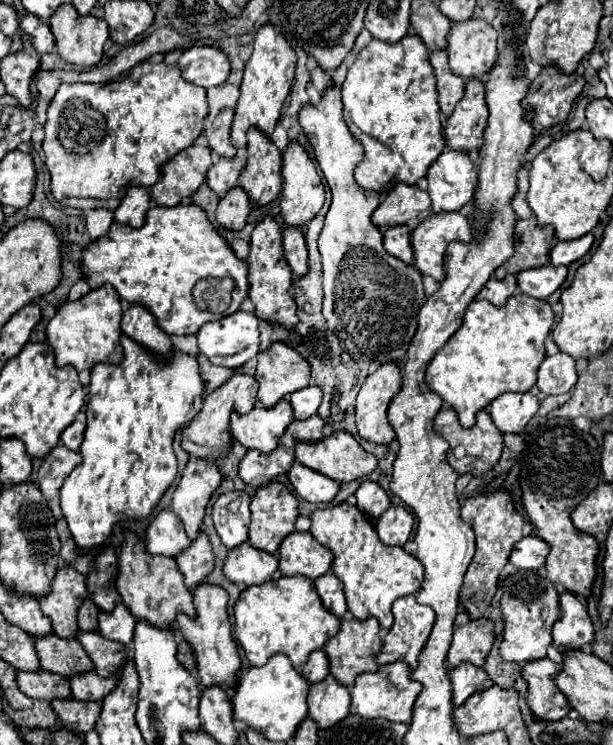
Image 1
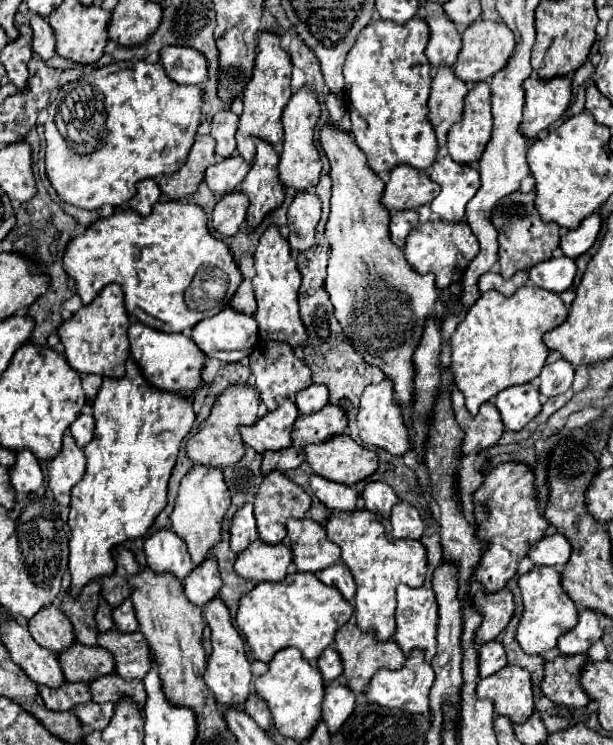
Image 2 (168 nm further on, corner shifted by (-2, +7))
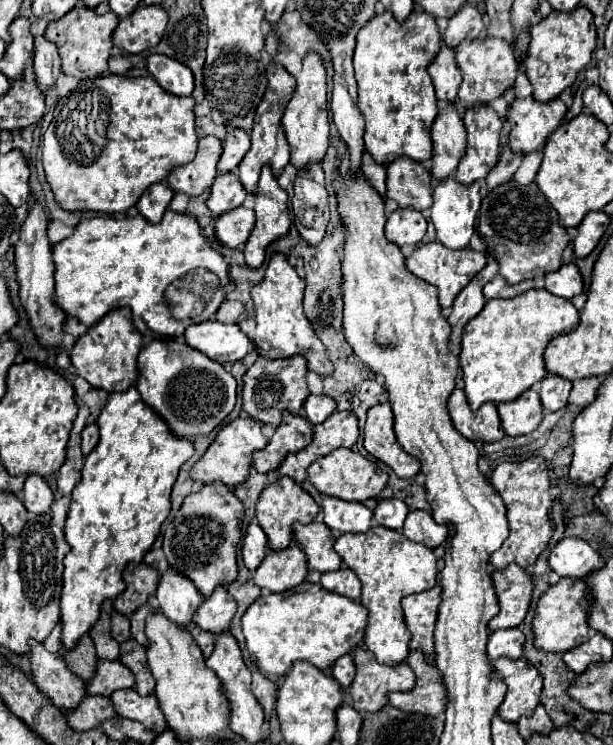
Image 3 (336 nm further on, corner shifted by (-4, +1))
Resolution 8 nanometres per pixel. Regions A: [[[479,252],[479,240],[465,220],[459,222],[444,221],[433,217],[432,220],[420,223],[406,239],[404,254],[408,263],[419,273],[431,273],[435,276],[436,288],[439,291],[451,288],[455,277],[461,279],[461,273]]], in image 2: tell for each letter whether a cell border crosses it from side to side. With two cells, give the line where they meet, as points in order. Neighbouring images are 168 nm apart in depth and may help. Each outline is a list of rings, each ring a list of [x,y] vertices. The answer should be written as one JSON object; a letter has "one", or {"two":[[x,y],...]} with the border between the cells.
{"A":"one"}

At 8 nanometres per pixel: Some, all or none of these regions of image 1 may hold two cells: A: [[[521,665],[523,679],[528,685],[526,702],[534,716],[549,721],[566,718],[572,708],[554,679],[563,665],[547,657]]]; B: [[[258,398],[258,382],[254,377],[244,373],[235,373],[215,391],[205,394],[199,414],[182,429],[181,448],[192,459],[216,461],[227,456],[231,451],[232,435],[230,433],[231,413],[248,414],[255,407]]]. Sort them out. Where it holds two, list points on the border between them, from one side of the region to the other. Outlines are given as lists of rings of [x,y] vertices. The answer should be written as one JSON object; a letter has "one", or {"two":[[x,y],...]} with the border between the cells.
{"A":"one","B":"one"}

